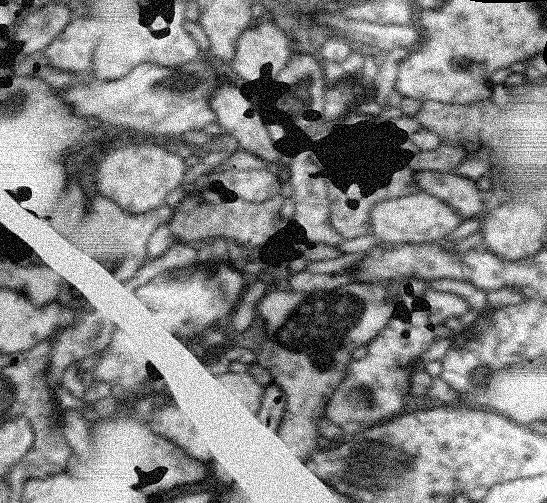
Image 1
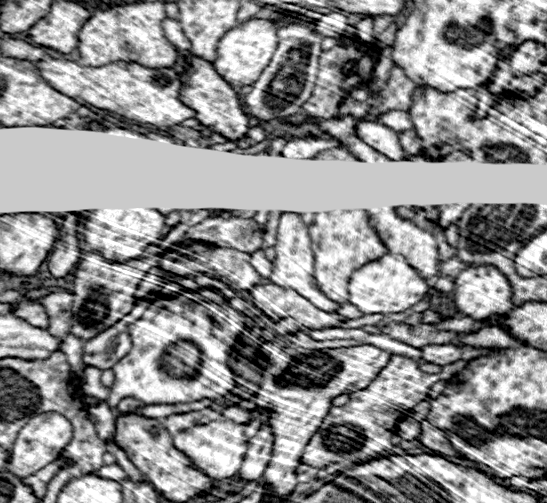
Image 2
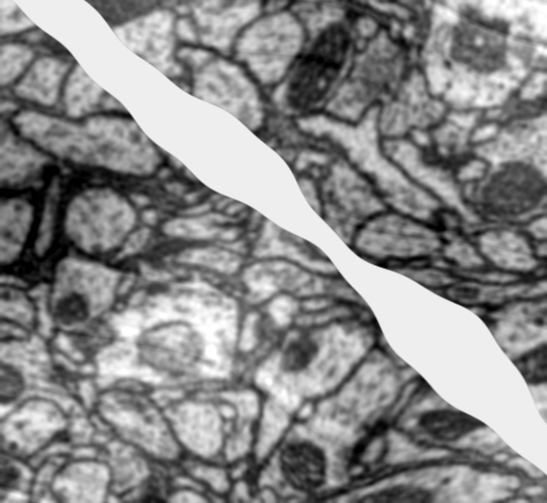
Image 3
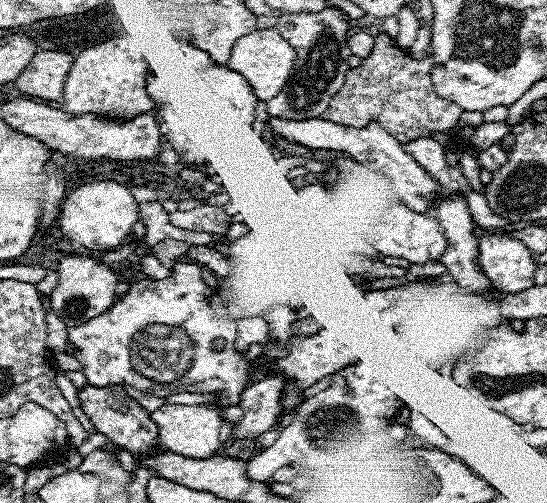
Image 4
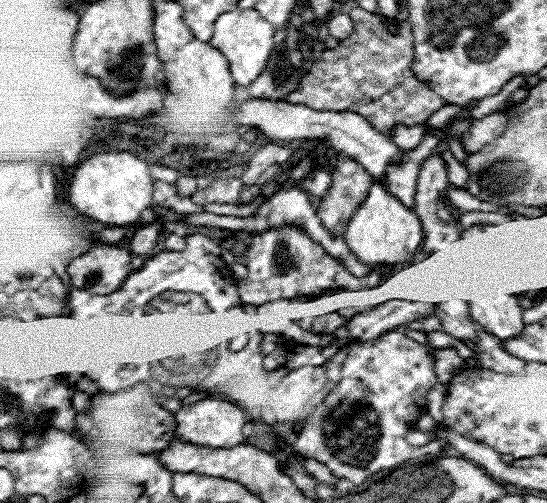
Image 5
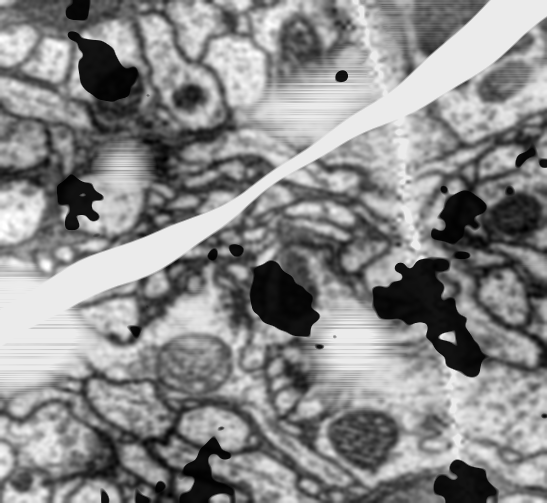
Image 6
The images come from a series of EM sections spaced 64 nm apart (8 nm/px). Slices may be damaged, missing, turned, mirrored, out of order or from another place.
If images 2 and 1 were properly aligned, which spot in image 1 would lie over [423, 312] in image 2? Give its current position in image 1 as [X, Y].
[450, 248]

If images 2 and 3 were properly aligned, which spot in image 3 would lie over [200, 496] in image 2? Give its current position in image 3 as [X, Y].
[186, 471]

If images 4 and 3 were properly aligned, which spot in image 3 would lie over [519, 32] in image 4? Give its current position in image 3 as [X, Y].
[508, 38]

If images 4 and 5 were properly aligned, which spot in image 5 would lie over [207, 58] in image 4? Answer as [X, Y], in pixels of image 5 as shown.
[190, 33]

